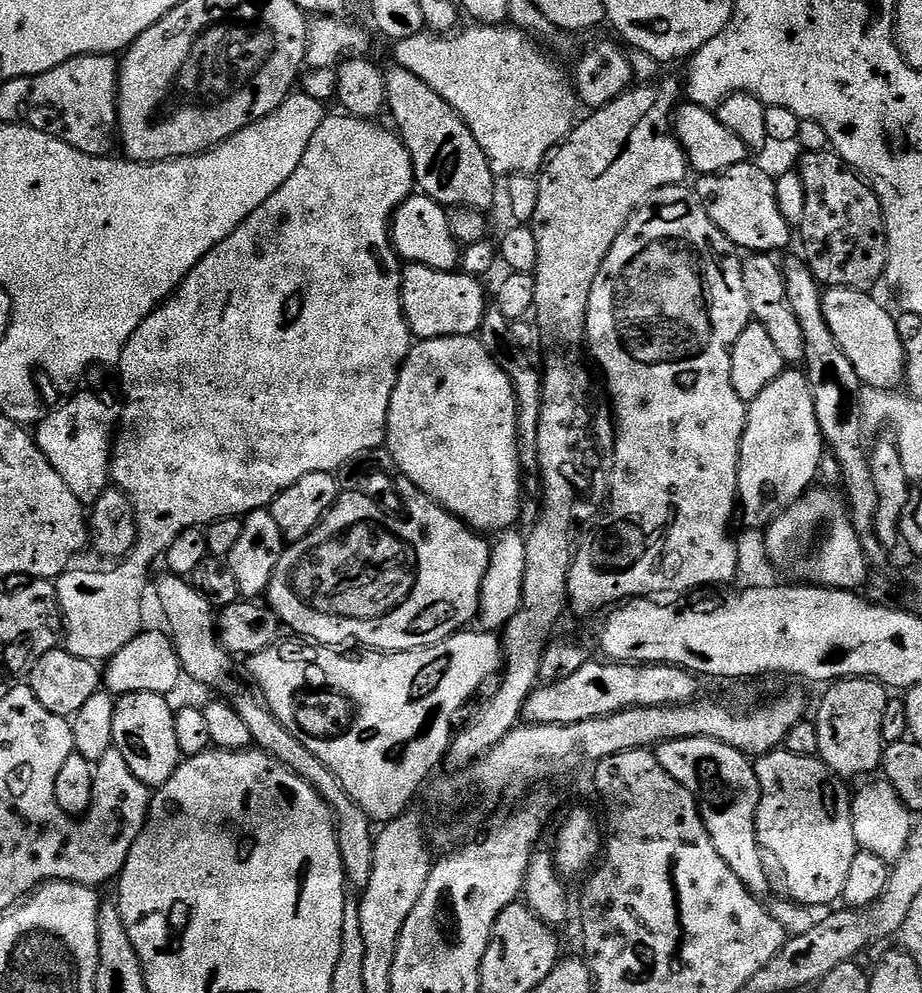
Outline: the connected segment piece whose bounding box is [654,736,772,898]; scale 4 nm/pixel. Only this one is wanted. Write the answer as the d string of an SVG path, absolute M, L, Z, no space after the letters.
M705 736L665 740L657 744L654 751L662 770L666 770L670 778L677 780L697 800L710 842L714 842L714 850L722 854L722 862L738 874L753 896L764 898L772 888L772 880L768 877L769 861L756 833L760 783L755 763L745 753Z

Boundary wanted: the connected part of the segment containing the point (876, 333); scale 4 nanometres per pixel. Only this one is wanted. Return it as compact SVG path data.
M828 288L823 293L822 314L830 334L838 342L842 354L850 358L850 366L858 374L861 385L872 388L896 388L905 383L906 361L896 329L896 316L888 313L867 292L856 292L853 288Z

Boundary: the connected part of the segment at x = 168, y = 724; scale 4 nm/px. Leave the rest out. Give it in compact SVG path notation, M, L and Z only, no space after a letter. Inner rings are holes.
M135 692L126 694L116 700L114 710L114 734L112 735L112 747L115 755L126 762L128 775L138 778L140 784L147 784L149 789L158 790L182 763L182 757L178 750L178 738L174 734L174 718L176 712L168 705L169 701L158 694L149 692Z

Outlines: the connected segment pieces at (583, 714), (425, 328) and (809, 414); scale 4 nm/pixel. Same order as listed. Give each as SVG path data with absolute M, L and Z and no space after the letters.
M590 662L570 678L557 684L541 683L524 703L524 724L577 724L609 716L627 708L667 708L669 704L686 704L697 699L697 677L670 664L633 666L619 662Z
M405 263L400 277L400 301L408 329L417 341L447 336L476 336L483 324L490 296L484 293L479 279L467 276L463 270L443 272L430 266Z
M785 370L781 372L758 398L748 404L748 417L740 443L740 461L738 462L738 508L744 511L744 520L752 528L767 529L772 519L792 505L795 500L801 500L804 493L817 483L816 475L820 472L820 463L826 460L826 445L820 427L818 414L814 414L814 398L808 377L800 370Z

